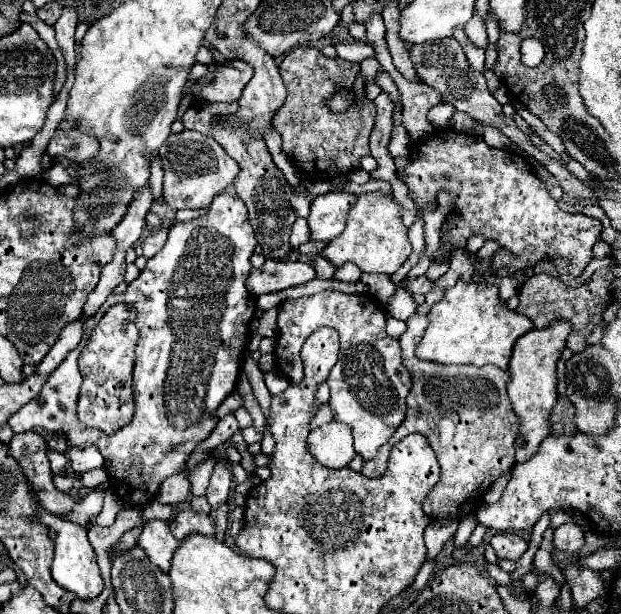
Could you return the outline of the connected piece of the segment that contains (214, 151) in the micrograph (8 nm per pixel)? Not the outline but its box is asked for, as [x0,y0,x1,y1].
[161,130,239,210]

